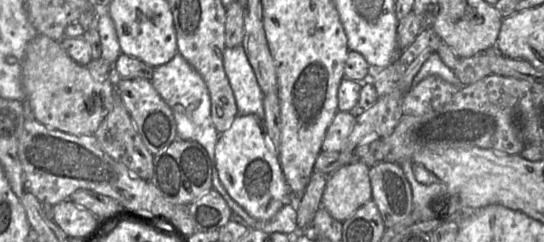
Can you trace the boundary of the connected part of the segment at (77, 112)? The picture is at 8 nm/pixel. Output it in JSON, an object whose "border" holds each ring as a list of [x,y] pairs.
{"border":[[[39,33],[26,48],[22,62],[22,85],[35,120],[52,129],[73,135],[93,135],[116,101],[114,79],[96,80],[86,66],[78,64],[68,55],[60,42]]]}

